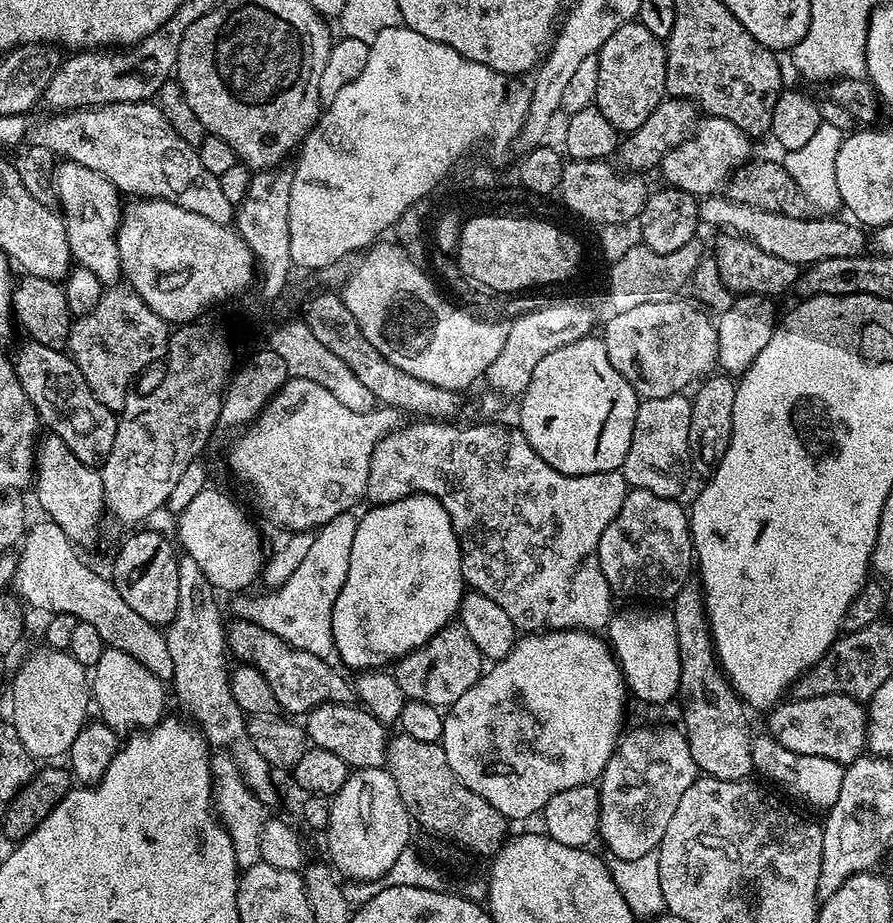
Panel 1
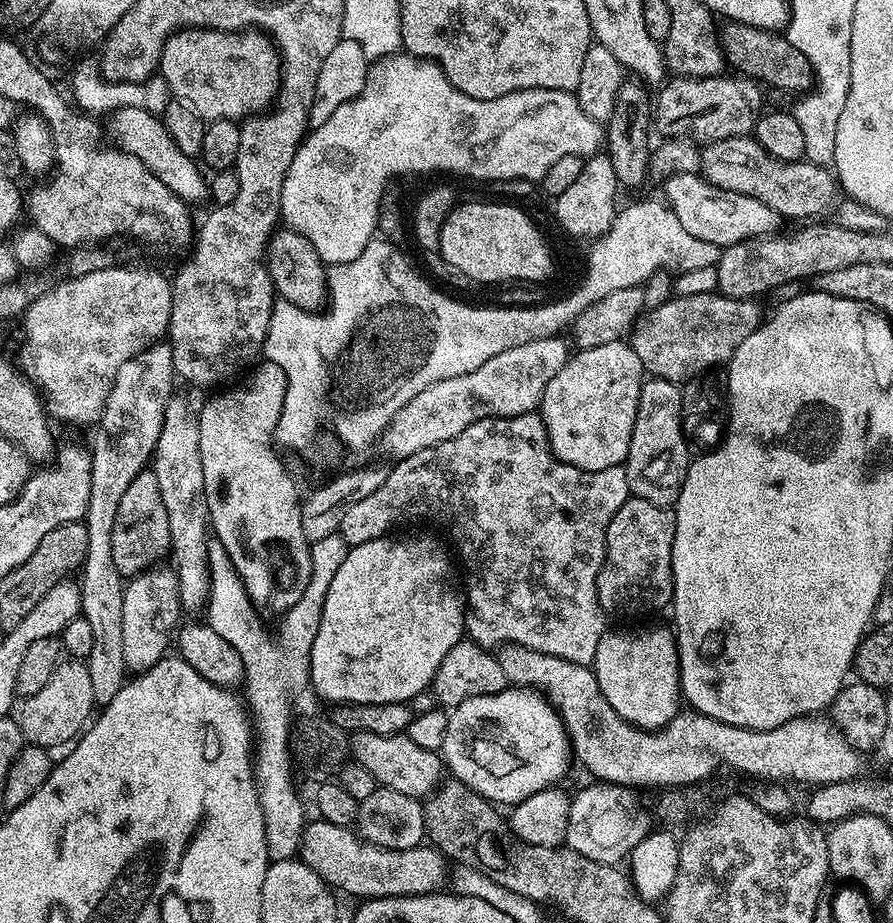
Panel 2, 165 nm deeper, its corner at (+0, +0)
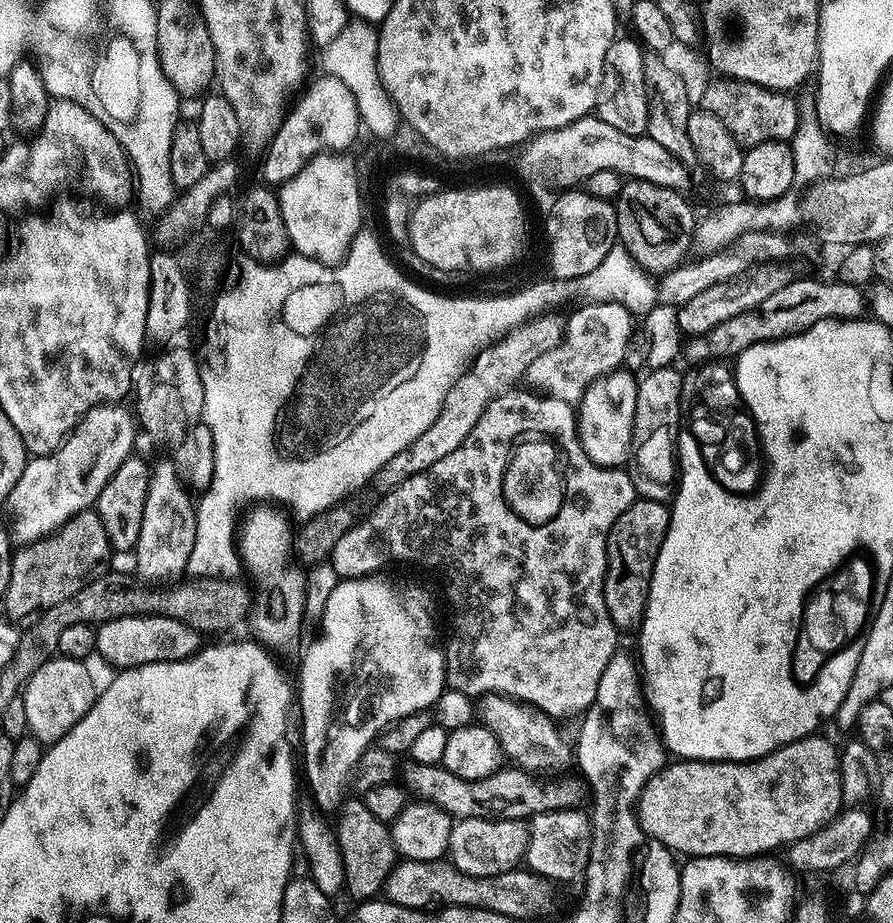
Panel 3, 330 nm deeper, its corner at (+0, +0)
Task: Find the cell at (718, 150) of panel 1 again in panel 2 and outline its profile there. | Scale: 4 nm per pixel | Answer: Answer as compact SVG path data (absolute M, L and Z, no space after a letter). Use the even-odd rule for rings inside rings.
M751 135L713 140L703 145L700 154L700 172L704 179L722 190L746 194L766 202L777 217L789 216L798 222L820 218L824 211L837 203L838 181L827 167L809 164L804 160L776 160ZM807 216L812 216L808 217Z

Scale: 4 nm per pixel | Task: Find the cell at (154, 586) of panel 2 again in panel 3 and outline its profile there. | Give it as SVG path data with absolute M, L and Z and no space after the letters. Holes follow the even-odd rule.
M162 460L162 463L152 468L141 533L138 534L138 542L132 551L135 573L143 583L166 582L187 571L194 539L197 538L197 507L186 491L188 490L171 461Z

